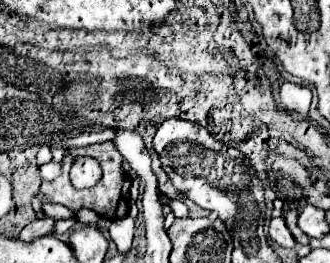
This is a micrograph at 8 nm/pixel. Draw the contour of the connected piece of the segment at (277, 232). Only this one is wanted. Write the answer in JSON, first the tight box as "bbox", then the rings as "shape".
{"bbox":[268,217,296,247],"shape":[[[276,217],[276,219],[270,221],[268,233],[270,233],[272,241],[276,241],[280,247],[294,247],[296,245],[296,241],[294,241],[292,233],[288,231],[288,227],[286,227],[286,223],[284,223],[282,217]]]}

